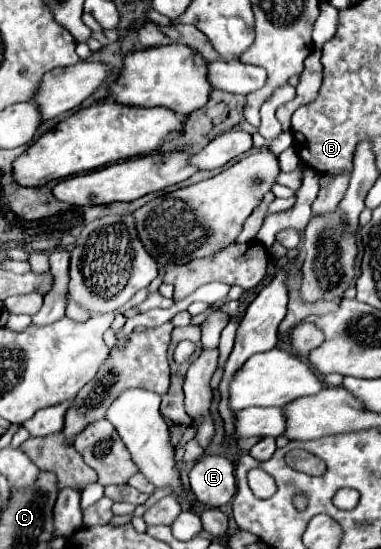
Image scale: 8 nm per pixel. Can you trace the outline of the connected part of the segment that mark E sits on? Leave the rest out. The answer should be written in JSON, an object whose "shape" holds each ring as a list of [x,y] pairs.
{"shape":[[[204,455],[190,471],[190,489],[208,507],[226,505],[236,493],[232,461],[220,455]]]}

